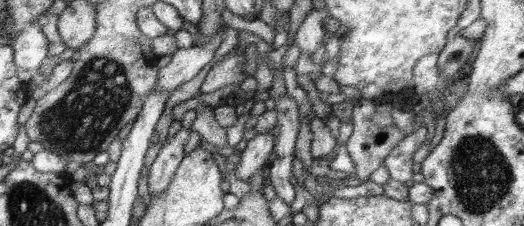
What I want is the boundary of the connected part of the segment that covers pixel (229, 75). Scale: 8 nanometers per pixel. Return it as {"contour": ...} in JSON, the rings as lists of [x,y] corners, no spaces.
{"contour":[[[244,54],[230,55],[227,59],[217,62],[207,73],[205,81],[200,87],[199,94],[213,93],[221,87],[238,83],[244,79],[242,63],[244,63]]]}

